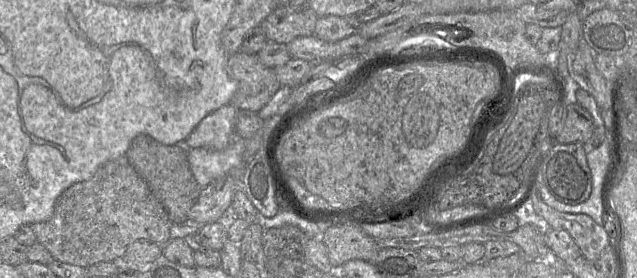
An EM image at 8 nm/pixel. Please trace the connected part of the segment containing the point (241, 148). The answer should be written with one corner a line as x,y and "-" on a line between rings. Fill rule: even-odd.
235,136
224,150
189,149
188,162
198,185
204,188
227,174
231,169
246,165
244,162
245,149
246,139
239,136

